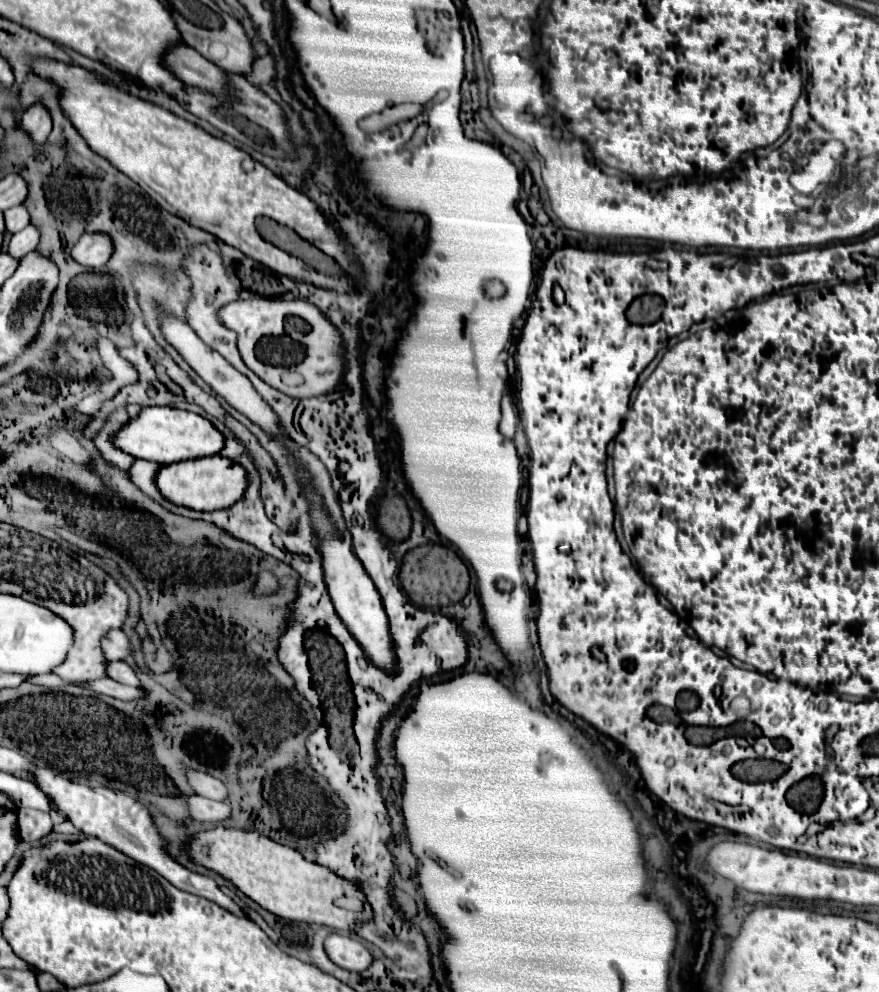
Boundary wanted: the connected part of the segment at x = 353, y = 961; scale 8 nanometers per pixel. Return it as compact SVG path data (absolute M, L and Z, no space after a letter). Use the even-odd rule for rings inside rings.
M330 934L326 938L326 952L334 964L350 972L364 972L372 962L372 954L362 946L360 940L354 940L350 934Z

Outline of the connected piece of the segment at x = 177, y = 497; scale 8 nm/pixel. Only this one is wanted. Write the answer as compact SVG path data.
M216 454L216 456L184 460L170 466L162 466L158 470L156 484L162 496L174 504L188 506L194 510L222 510L236 504L244 496L248 488L248 478L246 478L246 470L240 464Z

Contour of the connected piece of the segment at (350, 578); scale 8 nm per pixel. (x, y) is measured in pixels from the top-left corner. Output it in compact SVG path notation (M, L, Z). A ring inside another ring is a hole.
M314 512L312 522L314 522L314 528L320 538L320 550L322 550L322 558L324 558L324 574L328 580L328 592L332 596L338 616L346 624L348 632L362 646L366 656L372 660L372 664L376 664L376 668L392 674L392 668L396 668L398 658L394 656L394 644L392 644L392 636L390 636L390 628L388 628L388 616L380 602L380 594L378 594L376 586L372 584L370 576L364 572L364 566L360 564L360 560L334 534L334 528L330 526L326 512Z

